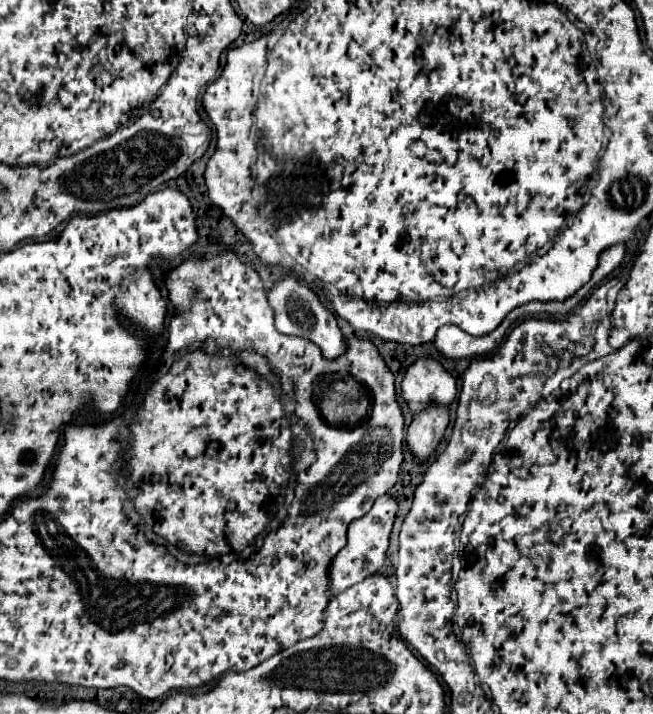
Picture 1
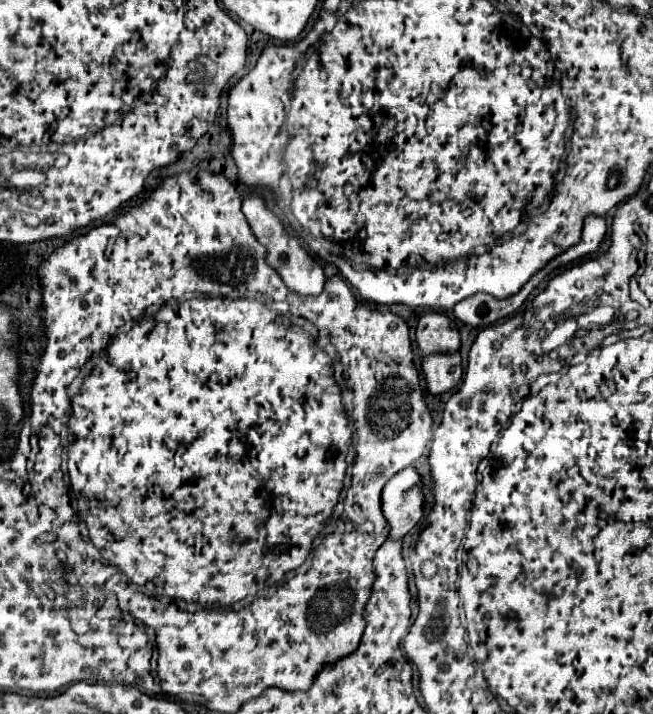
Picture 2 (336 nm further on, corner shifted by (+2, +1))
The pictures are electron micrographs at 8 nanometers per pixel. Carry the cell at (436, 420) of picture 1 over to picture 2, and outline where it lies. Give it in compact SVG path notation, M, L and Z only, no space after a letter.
M453 353L453 357L433 355L423 361L423 377L427 383L427 391L431 395L443 395L453 389L461 381L461 355Z

